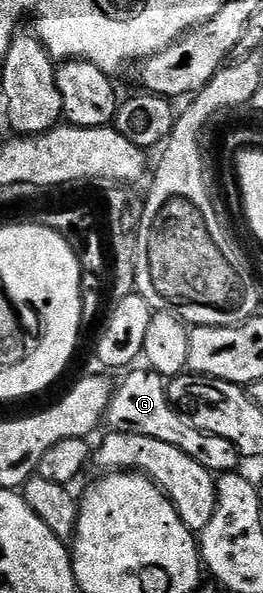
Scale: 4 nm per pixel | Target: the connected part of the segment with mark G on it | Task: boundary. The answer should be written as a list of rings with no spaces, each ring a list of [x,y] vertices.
[[[133,369],[122,383],[116,384],[113,399],[105,413],[104,422],[109,431],[119,433],[139,433],[143,437],[155,437],[155,441],[167,441],[167,445],[175,445],[175,449],[183,449],[187,457],[192,457],[203,465],[203,469],[220,477],[236,472],[243,458],[239,449],[226,437],[209,435],[200,431],[189,418],[179,412],[168,397],[167,383],[162,376],[148,369]]]

